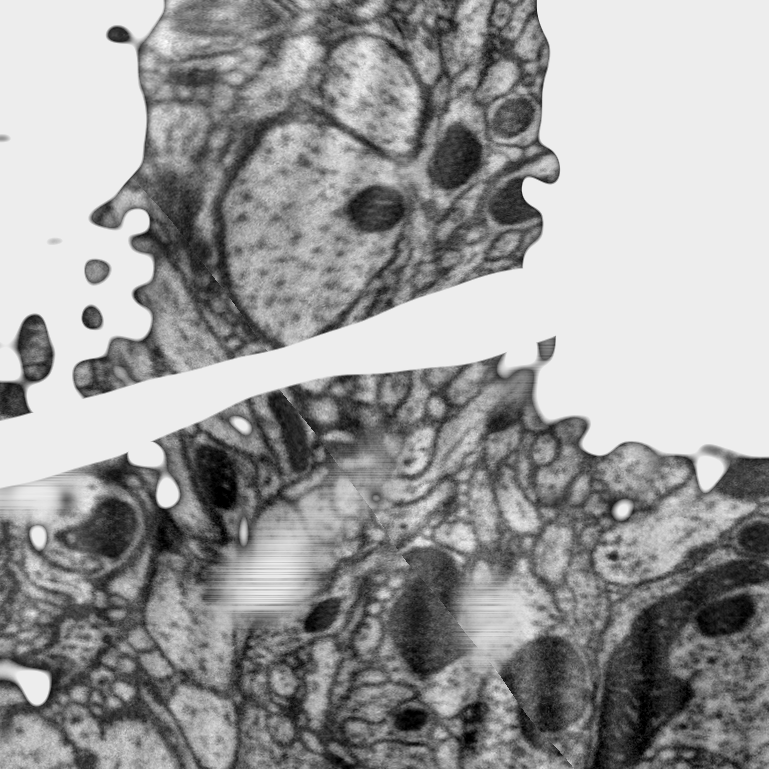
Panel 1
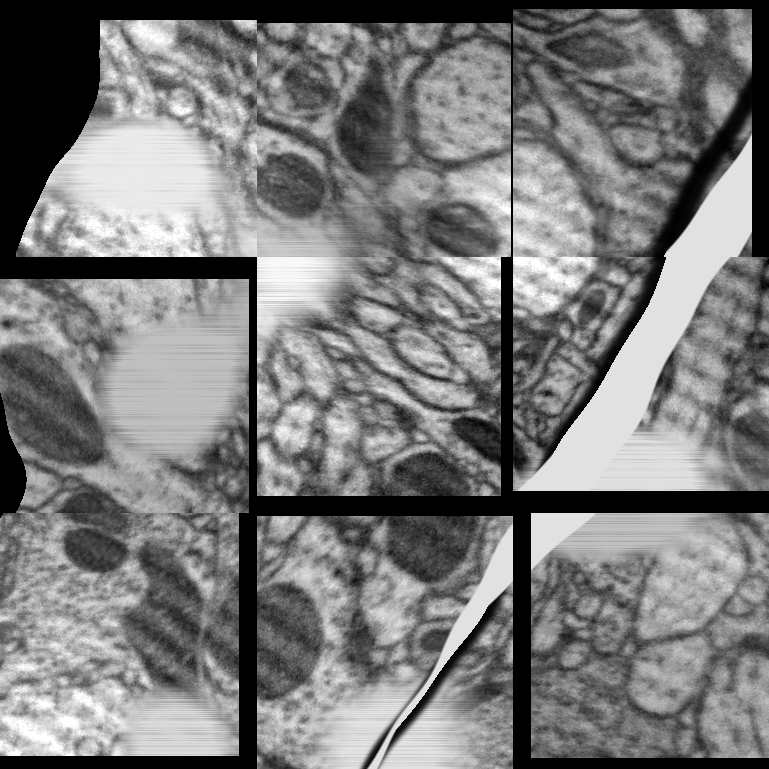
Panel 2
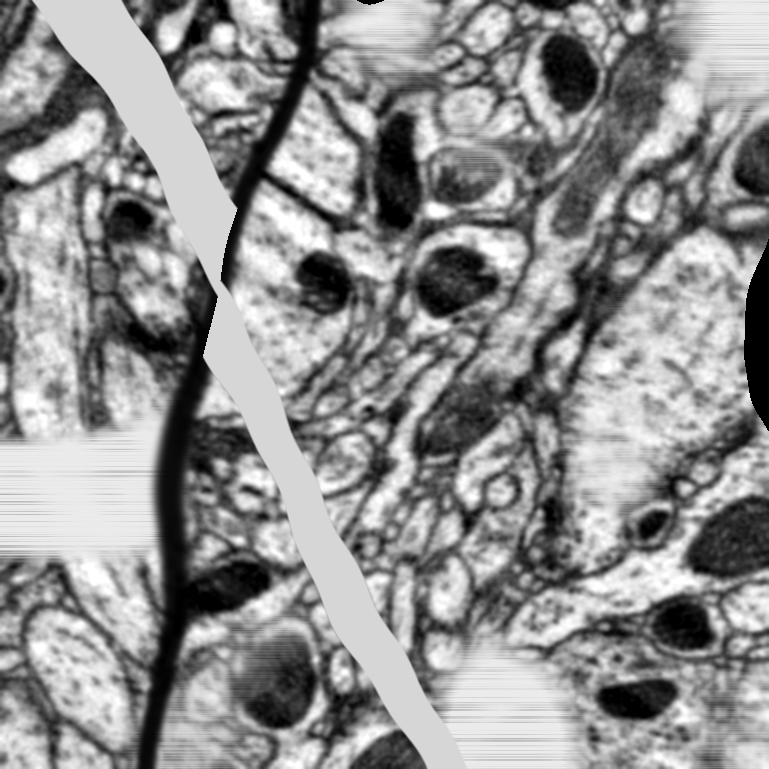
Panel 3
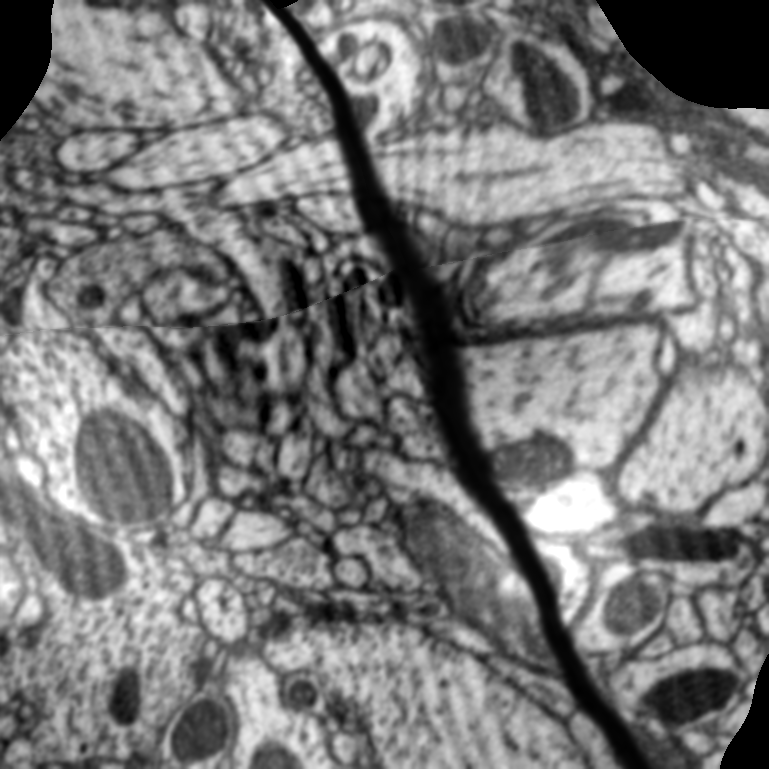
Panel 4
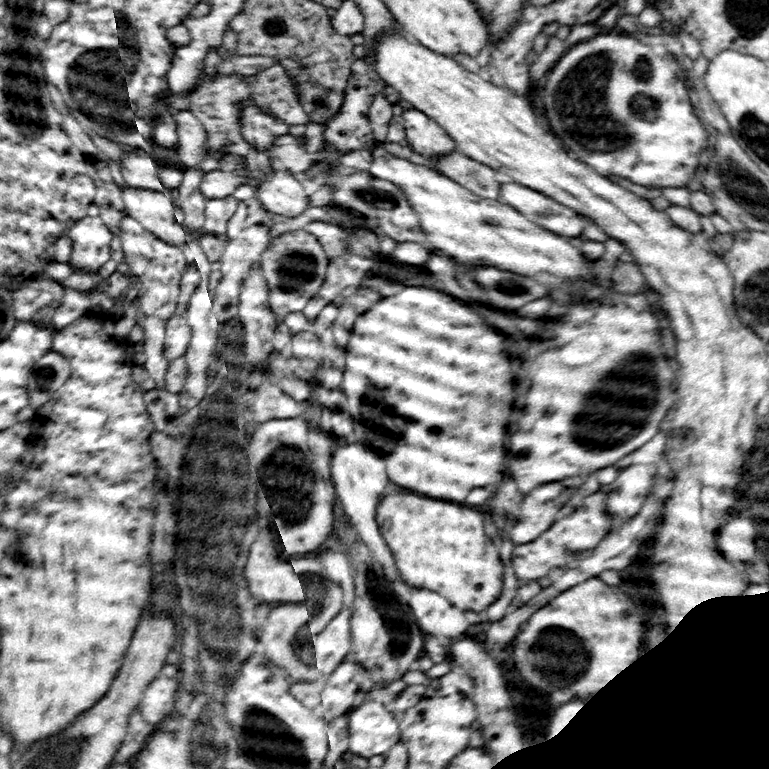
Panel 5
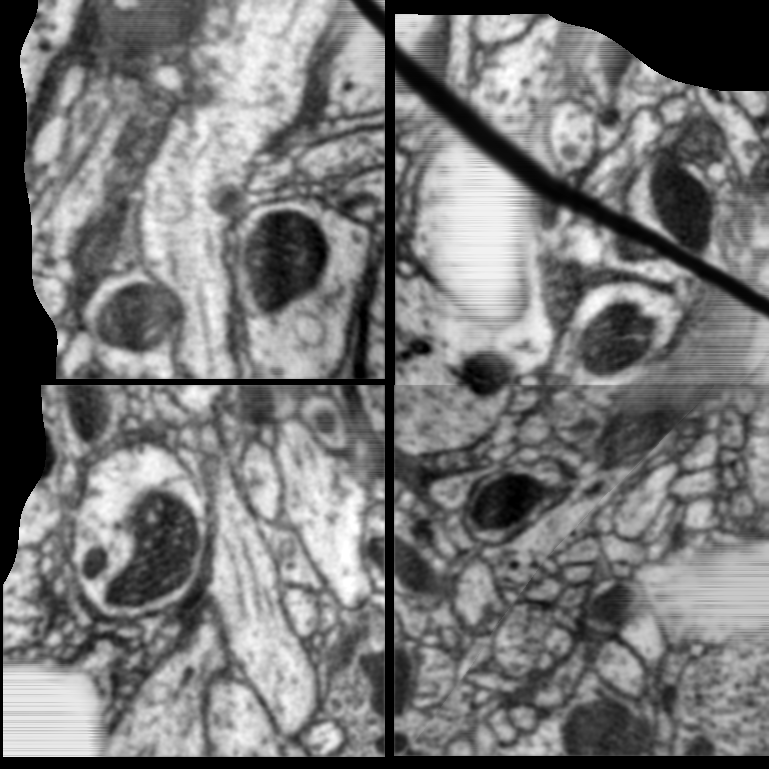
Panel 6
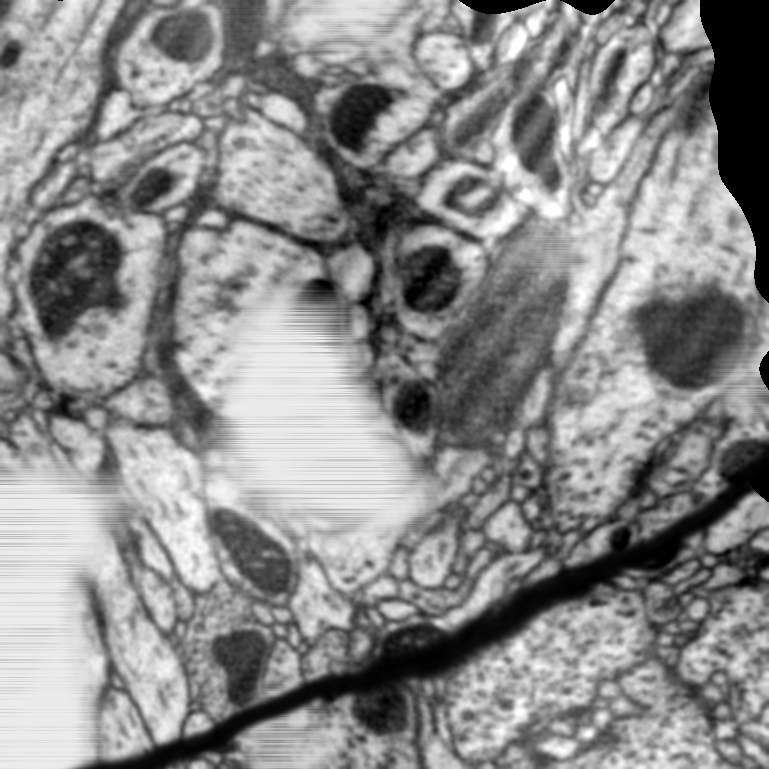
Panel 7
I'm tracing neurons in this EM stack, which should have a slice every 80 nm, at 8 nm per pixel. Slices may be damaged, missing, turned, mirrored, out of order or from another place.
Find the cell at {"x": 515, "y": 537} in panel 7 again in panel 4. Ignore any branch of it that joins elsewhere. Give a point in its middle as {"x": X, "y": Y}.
{"x": 350, "y": 573}

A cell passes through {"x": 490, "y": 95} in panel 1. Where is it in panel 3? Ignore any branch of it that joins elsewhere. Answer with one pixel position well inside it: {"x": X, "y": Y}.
{"x": 466, "y": 108}

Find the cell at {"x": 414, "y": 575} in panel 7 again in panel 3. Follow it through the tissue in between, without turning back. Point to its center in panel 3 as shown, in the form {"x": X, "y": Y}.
{"x": 488, "y": 458}

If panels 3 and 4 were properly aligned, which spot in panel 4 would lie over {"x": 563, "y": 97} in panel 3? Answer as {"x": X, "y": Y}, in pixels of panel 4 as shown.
{"x": 678, "y": 688}

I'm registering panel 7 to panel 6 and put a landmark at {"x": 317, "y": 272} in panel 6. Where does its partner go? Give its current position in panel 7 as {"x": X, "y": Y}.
{"x": 108, "y": 279}

